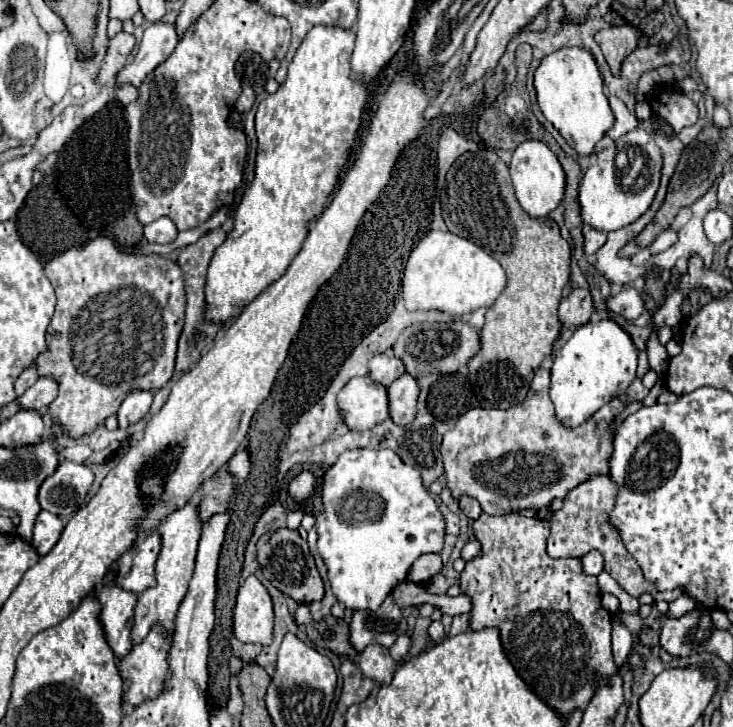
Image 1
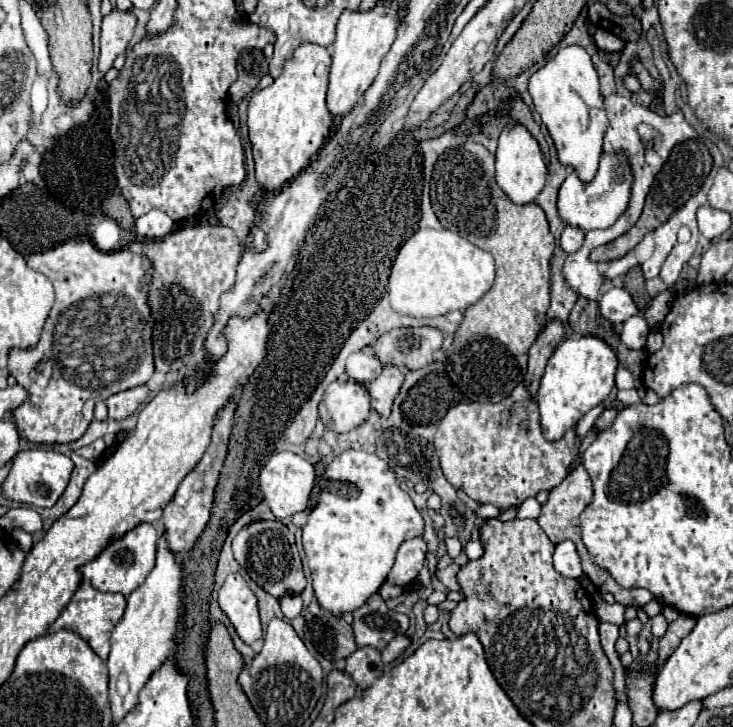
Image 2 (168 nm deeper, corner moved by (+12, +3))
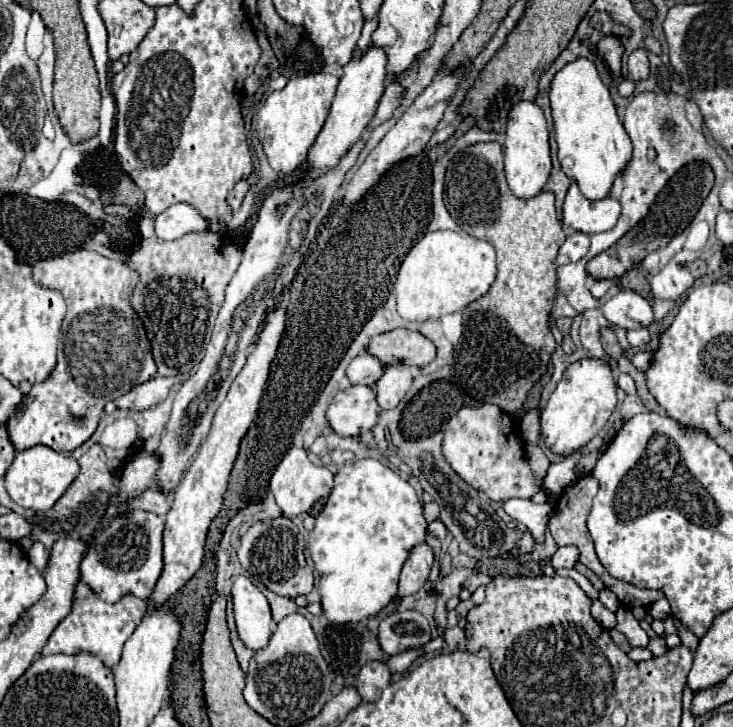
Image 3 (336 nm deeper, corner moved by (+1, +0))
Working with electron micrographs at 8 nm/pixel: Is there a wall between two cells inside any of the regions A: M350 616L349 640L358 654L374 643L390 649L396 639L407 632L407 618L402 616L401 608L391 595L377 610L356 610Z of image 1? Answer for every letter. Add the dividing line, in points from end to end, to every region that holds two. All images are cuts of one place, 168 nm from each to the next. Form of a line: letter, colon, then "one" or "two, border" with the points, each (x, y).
A: one

